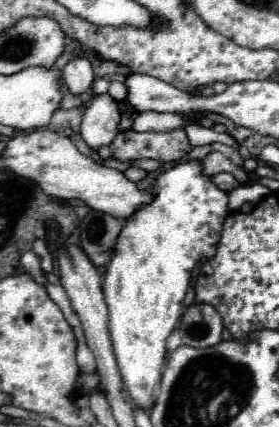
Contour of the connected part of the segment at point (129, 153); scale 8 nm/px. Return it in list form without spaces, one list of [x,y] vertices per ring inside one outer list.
[[[170,130],[170,132],[120,132],[110,150],[116,160],[132,162],[138,158],[154,158],[160,162],[178,162],[188,150],[190,142],[184,130]]]

